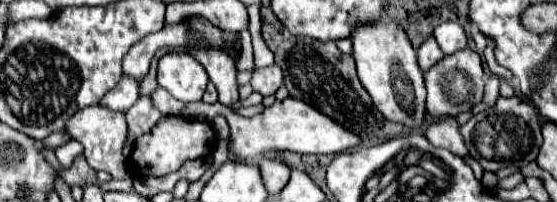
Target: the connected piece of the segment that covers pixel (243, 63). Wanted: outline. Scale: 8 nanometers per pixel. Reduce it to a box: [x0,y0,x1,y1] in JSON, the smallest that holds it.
[236,29,254,71]

